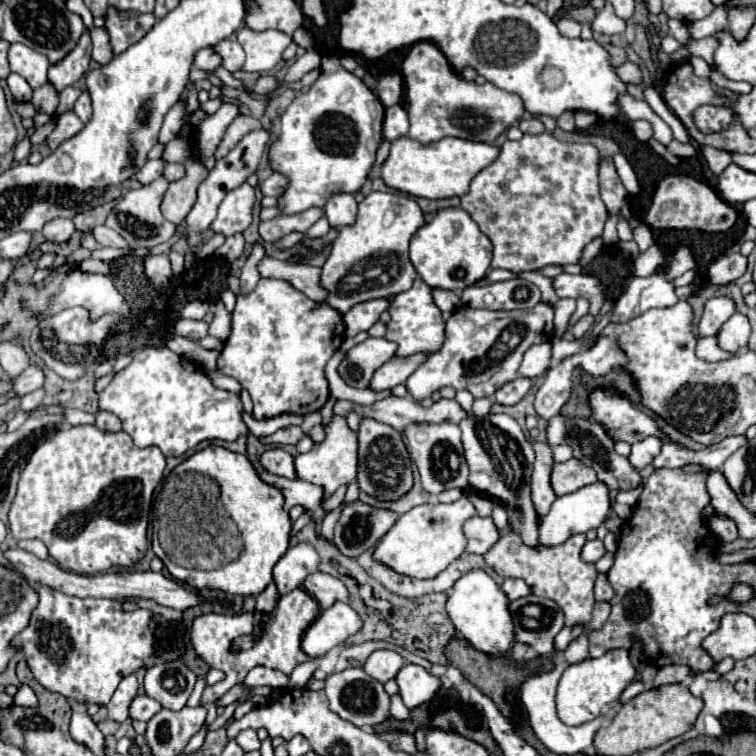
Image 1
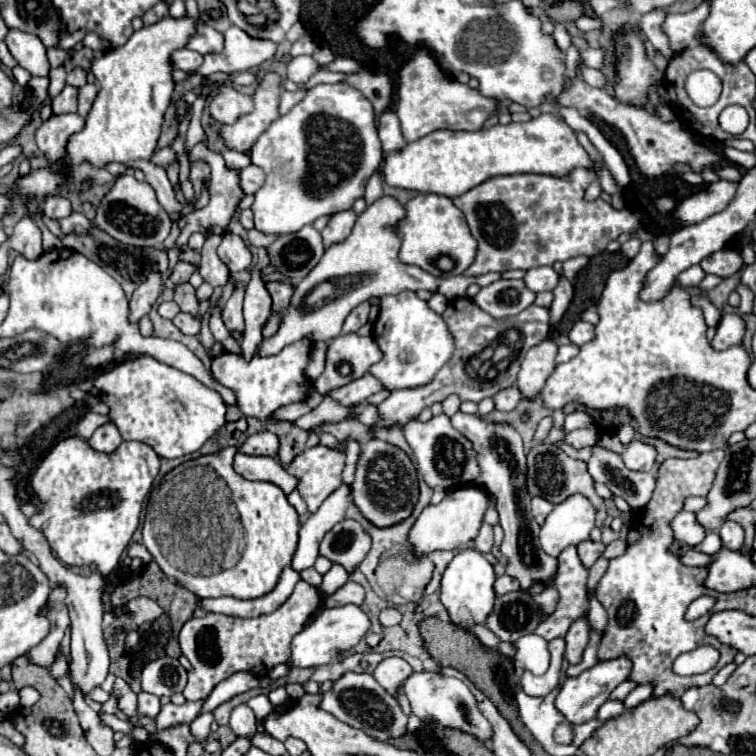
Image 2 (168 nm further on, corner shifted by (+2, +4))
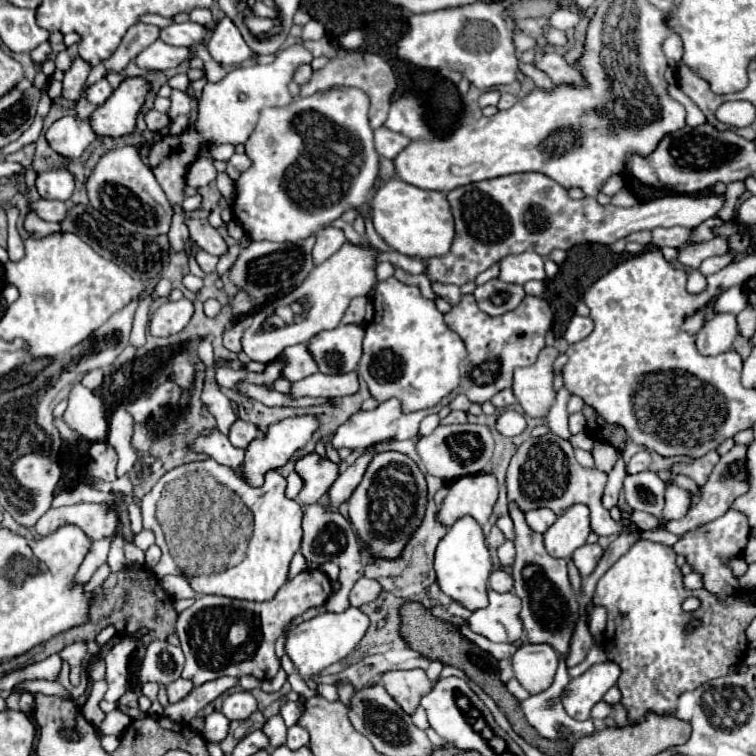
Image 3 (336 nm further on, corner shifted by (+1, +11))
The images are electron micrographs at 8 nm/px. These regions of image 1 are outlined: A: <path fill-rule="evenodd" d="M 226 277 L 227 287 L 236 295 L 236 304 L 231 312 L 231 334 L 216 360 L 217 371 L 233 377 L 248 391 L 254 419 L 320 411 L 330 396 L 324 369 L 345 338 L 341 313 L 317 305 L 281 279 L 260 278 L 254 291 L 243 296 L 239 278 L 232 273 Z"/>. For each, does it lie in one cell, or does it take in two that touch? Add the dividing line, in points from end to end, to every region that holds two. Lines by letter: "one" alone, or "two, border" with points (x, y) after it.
A: one

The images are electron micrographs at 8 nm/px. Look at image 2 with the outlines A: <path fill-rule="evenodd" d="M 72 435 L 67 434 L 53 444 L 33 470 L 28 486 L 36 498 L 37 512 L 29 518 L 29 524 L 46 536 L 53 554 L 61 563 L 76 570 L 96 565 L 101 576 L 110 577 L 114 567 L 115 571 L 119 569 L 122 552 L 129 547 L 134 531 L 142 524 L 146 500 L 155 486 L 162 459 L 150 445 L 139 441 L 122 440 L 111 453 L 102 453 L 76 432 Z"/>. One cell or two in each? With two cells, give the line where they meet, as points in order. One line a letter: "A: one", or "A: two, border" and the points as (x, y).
A: one

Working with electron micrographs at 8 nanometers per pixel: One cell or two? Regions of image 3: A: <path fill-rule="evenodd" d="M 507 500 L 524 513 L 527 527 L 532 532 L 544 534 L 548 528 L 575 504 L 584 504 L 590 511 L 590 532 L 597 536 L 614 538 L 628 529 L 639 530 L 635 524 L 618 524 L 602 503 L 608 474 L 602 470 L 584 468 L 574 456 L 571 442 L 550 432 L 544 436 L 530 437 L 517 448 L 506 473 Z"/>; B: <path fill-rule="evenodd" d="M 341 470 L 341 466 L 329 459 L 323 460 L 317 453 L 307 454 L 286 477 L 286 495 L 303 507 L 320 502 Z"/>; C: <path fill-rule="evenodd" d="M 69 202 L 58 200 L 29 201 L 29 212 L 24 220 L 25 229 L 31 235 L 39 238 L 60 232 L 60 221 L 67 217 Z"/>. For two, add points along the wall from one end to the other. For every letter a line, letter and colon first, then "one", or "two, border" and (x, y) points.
A: two, border (524, 513), (539, 507), (548, 507), (558, 516)
B: two, border (294, 470), (302, 479), (302, 485), (296, 499)
C: two, border (29, 210), (41, 219), (57, 221), (59, 223)

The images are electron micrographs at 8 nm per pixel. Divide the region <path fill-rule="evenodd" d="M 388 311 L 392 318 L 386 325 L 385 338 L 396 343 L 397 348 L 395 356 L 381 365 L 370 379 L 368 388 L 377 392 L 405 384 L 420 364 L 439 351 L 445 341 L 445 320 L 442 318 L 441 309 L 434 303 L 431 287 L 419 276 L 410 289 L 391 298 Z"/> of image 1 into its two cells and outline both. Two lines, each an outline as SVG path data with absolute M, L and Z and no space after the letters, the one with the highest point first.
M419 276L410 289L391 298L388 311L392 318L386 325L385 338L396 343L396 357L408 358L417 354L429 357L441 349L445 341L445 320L434 303L431 287Z
M417 354L413 357L401 358L392 357L390 361L381 365L374 373L368 388L372 391L386 391L396 387L396 385L405 384L408 377L412 375L421 363L427 360L427 356L423 354Z

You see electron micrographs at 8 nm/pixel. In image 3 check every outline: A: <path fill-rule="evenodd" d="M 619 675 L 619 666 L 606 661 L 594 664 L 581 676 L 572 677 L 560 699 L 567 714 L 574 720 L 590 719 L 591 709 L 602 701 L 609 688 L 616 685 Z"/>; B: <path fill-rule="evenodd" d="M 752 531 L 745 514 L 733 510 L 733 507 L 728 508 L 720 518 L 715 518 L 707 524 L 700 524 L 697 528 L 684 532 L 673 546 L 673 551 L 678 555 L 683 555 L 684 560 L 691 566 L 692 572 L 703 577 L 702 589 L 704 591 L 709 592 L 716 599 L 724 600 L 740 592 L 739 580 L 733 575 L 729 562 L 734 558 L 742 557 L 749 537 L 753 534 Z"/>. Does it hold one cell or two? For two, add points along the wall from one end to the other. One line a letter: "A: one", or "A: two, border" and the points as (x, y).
A: one
B: one

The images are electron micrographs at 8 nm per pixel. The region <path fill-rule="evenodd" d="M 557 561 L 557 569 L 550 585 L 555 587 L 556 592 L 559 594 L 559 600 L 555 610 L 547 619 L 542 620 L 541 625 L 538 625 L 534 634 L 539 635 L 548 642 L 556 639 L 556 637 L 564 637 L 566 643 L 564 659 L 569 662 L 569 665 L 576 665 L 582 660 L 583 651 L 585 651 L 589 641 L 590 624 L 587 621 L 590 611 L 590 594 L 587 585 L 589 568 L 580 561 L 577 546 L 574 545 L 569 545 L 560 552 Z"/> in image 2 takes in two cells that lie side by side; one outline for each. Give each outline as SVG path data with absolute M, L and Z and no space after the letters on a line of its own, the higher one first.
M569 545L566 547L558 555L557 561L557 569L550 585L555 587L556 592L559 594L559 600L555 610L547 619L543 619L541 625L537 627L537 631L534 631L534 634L539 635L548 642L556 639L556 637L564 637L572 623L577 622L578 619L587 618L590 611L590 594L587 585L589 568L580 561L577 546Z
M587 618L578 619L564 635L566 643L564 659L569 665L576 665L582 660L583 651L589 641L589 626Z

